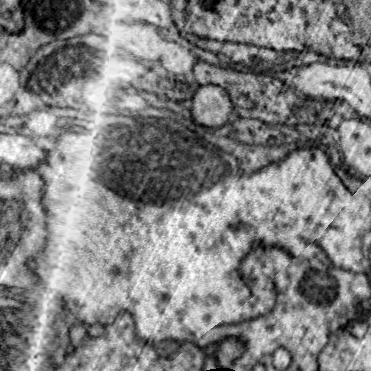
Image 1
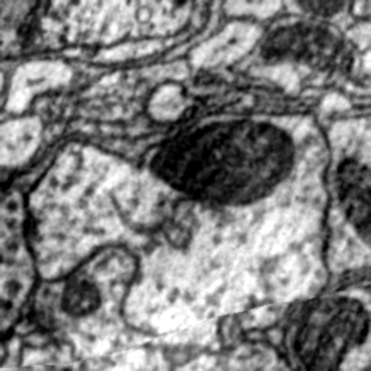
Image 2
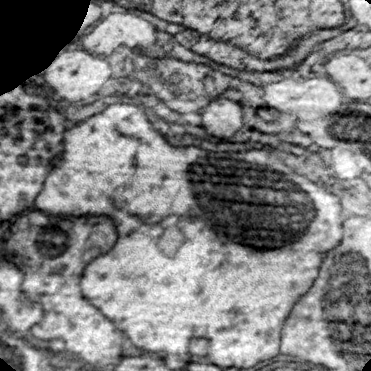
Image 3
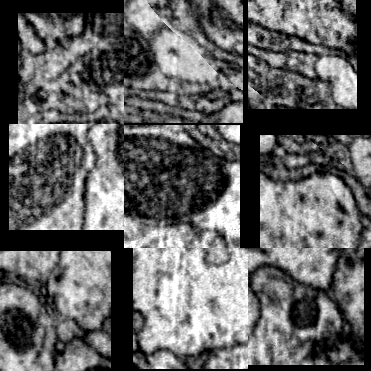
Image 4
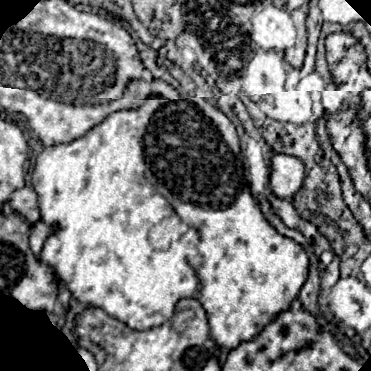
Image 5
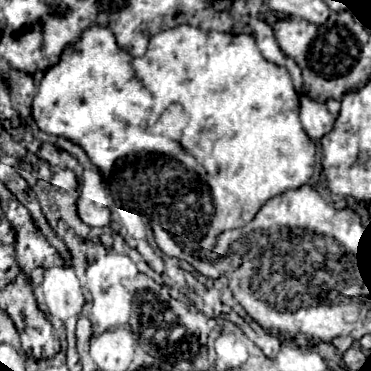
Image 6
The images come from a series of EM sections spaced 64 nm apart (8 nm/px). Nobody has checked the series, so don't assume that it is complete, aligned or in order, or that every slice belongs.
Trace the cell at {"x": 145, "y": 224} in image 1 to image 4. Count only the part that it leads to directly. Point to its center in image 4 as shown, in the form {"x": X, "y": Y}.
{"x": 143, "y": 188}

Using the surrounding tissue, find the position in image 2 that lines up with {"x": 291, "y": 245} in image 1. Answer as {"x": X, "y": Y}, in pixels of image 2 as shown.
{"x": 90, "y": 239}

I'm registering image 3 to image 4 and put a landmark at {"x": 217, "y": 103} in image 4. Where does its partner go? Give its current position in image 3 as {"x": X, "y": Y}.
{"x": 245, "y": 113}

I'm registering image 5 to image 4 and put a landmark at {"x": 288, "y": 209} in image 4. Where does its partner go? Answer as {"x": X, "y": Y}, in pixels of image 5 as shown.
{"x": 252, "y": 246}

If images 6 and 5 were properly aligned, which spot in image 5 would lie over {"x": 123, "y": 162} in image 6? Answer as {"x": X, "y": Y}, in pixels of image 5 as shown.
{"x": 224, "y": 200}

